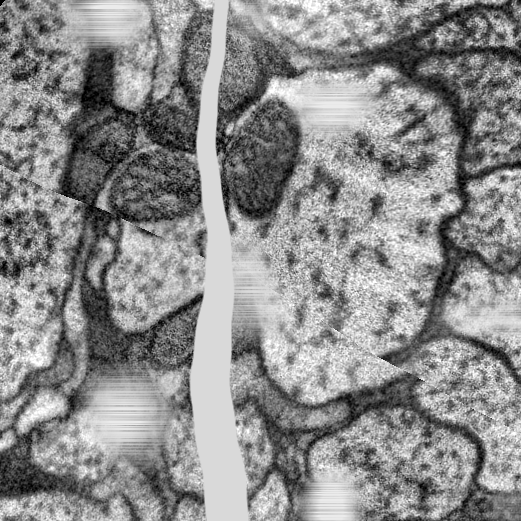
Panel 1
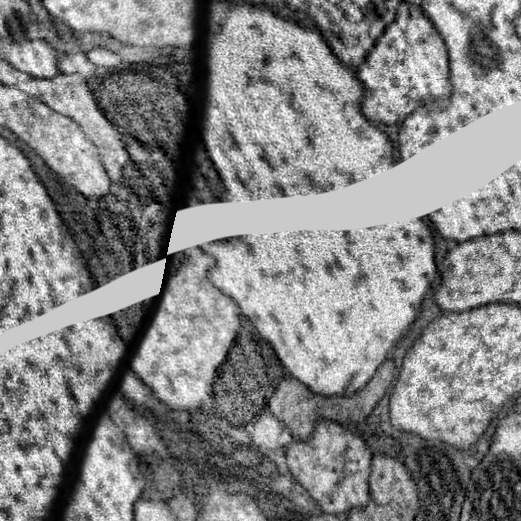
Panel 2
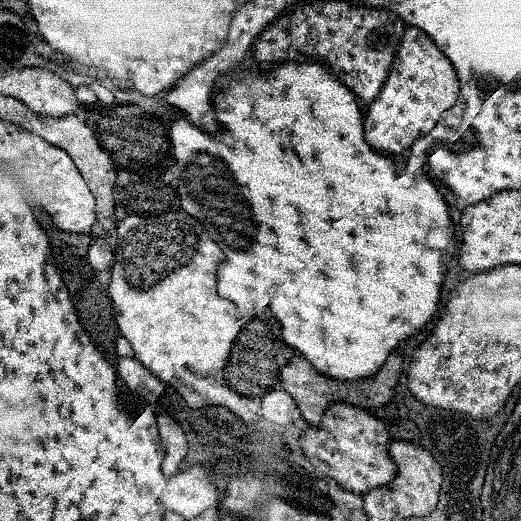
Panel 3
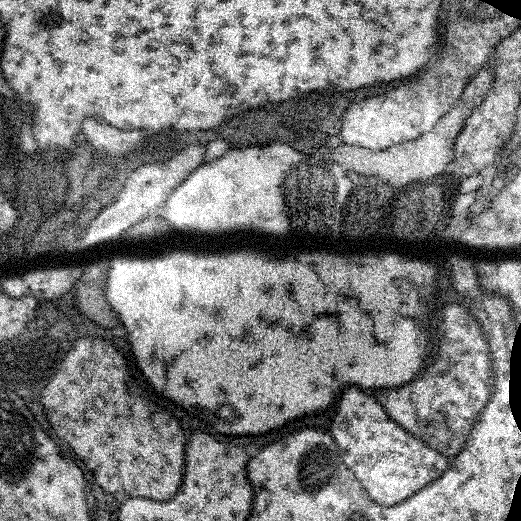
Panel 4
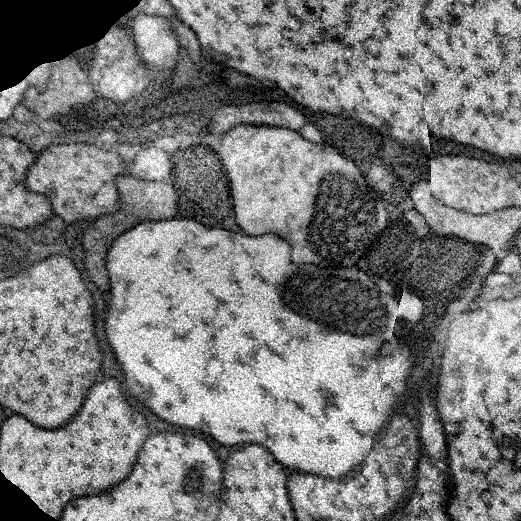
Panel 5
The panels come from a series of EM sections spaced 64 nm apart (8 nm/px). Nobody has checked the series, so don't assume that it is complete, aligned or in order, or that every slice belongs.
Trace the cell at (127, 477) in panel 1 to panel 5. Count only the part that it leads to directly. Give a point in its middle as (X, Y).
(68, 88)

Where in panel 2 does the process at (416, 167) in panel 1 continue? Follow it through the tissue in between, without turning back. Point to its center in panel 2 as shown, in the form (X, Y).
(245, 122)

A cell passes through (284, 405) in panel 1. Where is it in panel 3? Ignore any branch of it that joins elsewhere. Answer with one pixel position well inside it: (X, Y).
(314, 394)

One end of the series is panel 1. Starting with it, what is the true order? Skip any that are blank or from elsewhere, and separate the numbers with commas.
1, 2, 5, 3, 4

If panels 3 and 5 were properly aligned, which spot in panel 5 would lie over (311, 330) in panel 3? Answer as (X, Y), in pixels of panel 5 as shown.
(177, 241)

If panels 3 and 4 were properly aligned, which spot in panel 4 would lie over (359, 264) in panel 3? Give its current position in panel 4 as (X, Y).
(223, 312)

